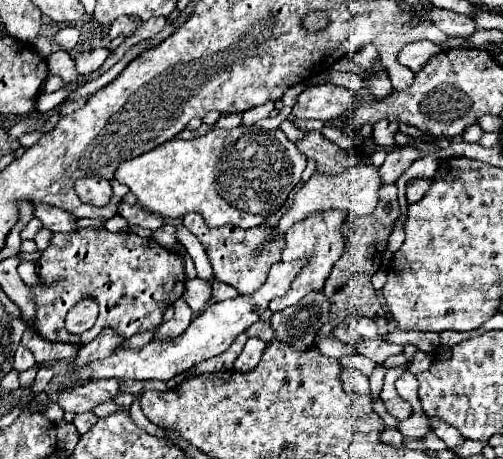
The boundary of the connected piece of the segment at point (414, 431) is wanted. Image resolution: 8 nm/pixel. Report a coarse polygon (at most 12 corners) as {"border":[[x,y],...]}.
{"border":[[415,402],[413,416],[399,422],[397,430],[403,436],[419,438],[433,430],[429,418]]}

